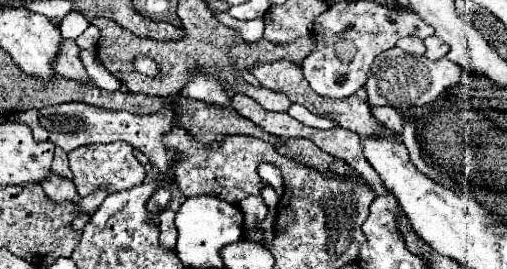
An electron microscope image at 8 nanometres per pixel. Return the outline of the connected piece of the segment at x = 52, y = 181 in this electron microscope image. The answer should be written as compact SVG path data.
M51 172L51 176L47 176L45 184L41 184L45 194L51 196L53 202L65 202L65 200L77 200L77 190L75 184L71 180L63 180L61 176L55 176Z

